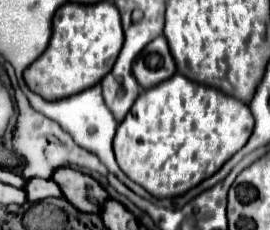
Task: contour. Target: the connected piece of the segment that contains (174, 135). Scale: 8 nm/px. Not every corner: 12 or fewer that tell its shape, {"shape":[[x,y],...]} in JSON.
{"shape":[[182,74],[140,92],[114,154],[172,198],[248,142],[248,104]]}

